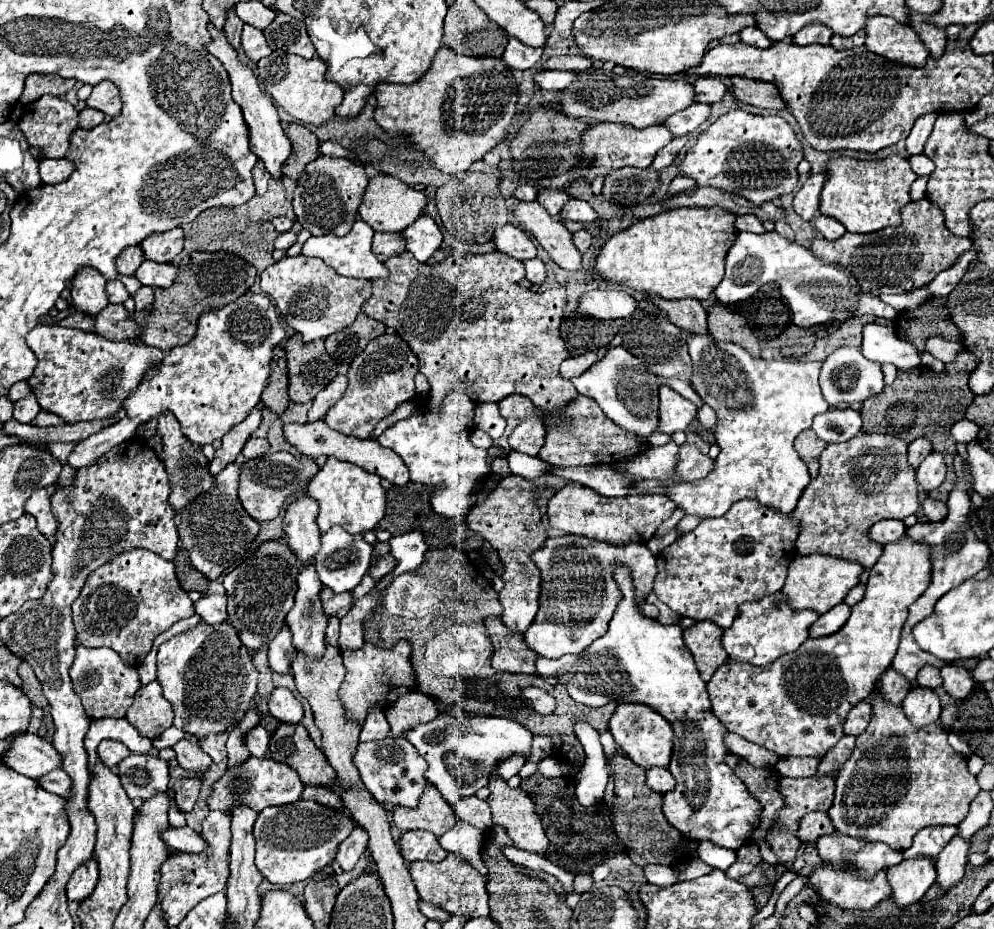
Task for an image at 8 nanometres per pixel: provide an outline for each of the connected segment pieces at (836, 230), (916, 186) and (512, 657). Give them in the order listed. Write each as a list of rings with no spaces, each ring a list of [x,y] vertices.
[[[817,216],[815,218],[815,228],[819,230],[819,234],[825,240],[837,240],[845,234],[845,226],[841,222],[837,222],[835,218],[829,218],[829,216]]]
[[[919,176],[915,182],[913,182],[913,186],[911,186],[911,200],[921,200],[921,198],[925,198],[925,184],[927,184],[927,180],[929,180],[929,176]]]
[[[487,618],[487,630],[495,648],[493,668],[497,672],[519,672],[535,674],[537,654],[527,648],[521,634],[513,634],[501,622],[501,618]]]

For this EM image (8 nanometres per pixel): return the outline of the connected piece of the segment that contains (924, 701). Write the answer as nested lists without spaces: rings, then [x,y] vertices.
[[[913,688],[903,700],[903,712],[915,724],[915,728],[925,728],[927,724],[937,724],[941,716],[941,704],[933,690]]]

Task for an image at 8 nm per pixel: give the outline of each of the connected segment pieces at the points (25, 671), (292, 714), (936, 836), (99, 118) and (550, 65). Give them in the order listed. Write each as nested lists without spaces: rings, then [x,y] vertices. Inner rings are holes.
[[[23,662],[23,664],[19,666],[19,676],[21,676],[21,680],[23,680],[21,690],[27,694],[27,698],[29,698],[37,708],[47,708],[49,702],[47,702],[47,698],[45,698],[43,692],[41,692],[41,682],[37,680],[33,668],[31,668],[27,662]]]
[[[275,688],[269,696],[269,712],[279,722],[299,724],[303,718],[303,704],[289,688]]]
[[[927,826],[923,828],[909,850],[903,852],[903,858],[917,858],[917,856],[937,856],[947,842],[957,834],[955,826]]]
[[[85,106],[85,108],[79,112],[79,128],[83,128],[83,130],[91,130],[91,128],[99,126],[99,124],[103,122],[103,118],[105,118],[103,112]]]
[[[555,56],[543,62],[543,70],[569,70],[569,72],[583,72],[591,68],[591,60],[585,56]]]

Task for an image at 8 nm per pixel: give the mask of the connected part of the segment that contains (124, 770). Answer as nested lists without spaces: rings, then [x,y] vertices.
[[[131,754],[117,766],[127,796],[147,800],[167,790],[169,764],[153,754]]]

